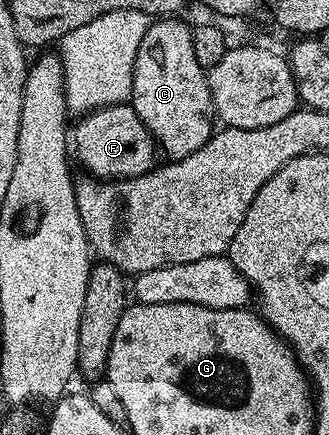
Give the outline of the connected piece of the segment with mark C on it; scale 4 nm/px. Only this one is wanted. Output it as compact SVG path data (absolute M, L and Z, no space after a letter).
M159 18L146 25L135 59L129 103L141 118L141 122L145 122L145 126L151 131L156 145L171 155L168 157L180 160L201 150L201 146L209 142L209 138L213 135L213 127L211 128L213 109L207 74L197 62L197 54L193 54L191 28L183 25L179 18Z

